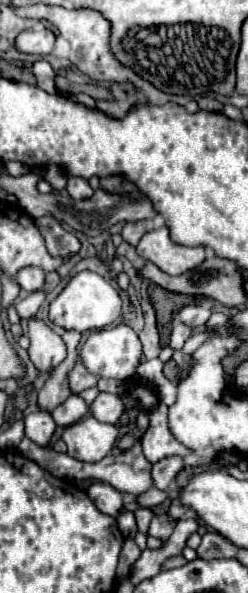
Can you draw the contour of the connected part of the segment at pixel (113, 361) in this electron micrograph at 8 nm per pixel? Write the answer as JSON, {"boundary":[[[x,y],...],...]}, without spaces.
{"boundary":[[[129,325],[95,331],[81,349],[87,371],[105,379],[129,379],[141,361],[141,341]]]}

